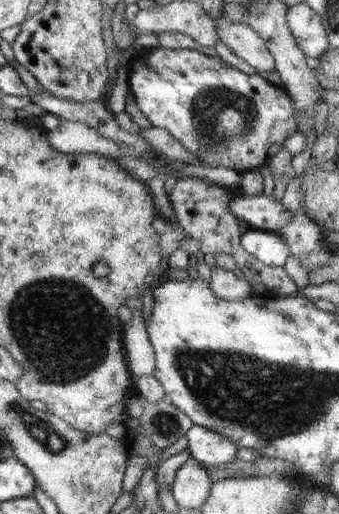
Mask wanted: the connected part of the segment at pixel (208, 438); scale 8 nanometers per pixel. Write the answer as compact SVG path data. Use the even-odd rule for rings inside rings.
M197 424L189 428L186 434L190 457L196 459L203 466L223 467L237 459L239 447L233 445L233 442L229 441L227 437L221 437L216 432Z

